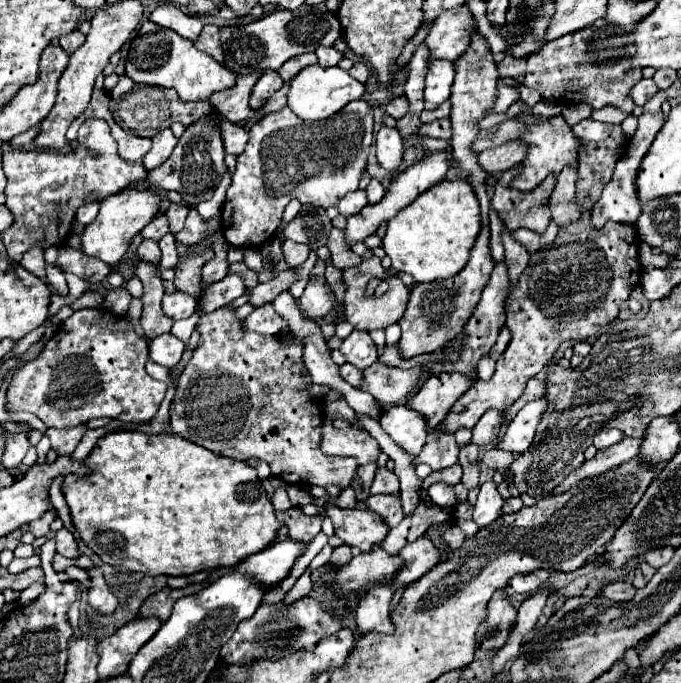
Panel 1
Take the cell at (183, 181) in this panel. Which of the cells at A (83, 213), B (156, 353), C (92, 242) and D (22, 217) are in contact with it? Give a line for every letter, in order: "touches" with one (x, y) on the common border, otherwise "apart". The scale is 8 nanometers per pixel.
A: apart
B: apart
C: touches (141, 190)
D: touches (138, 180)

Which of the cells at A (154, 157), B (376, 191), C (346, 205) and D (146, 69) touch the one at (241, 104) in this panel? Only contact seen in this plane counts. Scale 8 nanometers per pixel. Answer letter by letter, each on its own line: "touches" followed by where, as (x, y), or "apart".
A: apart
B: apart
C: apart
D: touches (227, 91)

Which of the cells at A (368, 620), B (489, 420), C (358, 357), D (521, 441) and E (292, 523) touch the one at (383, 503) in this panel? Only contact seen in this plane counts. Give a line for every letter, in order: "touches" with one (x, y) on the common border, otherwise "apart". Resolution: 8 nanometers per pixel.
A: apart
B: apart
C: apart
D: apart
E: apart

